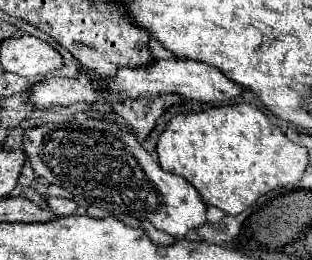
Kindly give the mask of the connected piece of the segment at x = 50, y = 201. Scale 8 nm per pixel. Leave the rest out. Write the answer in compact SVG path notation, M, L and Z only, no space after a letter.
M46 196L46 208L52 210L56 216L70 216L76 210L76 202L68 198L56 198L56 196Z

